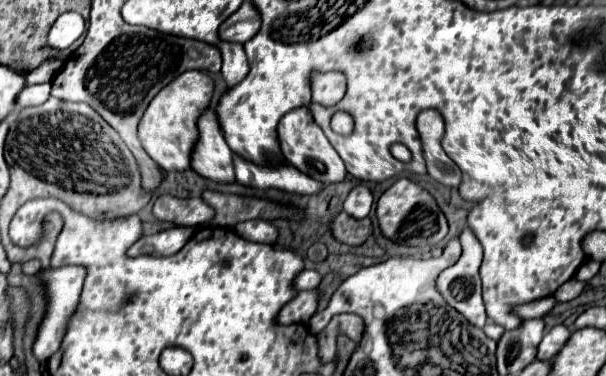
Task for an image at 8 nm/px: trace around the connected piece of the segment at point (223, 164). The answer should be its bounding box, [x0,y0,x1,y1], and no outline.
[191,108,235,184]

